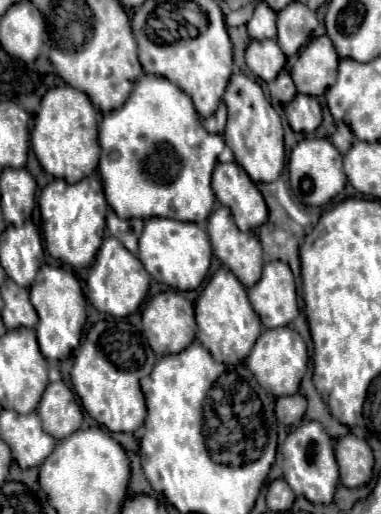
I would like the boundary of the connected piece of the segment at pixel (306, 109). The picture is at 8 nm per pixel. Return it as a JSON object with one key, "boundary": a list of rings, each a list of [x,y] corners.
{"boundary":[[[296,94],[296,98],[286,106],[286,118],[294,132],[312,134],[322,122],[322,108],[314,96]]]}

